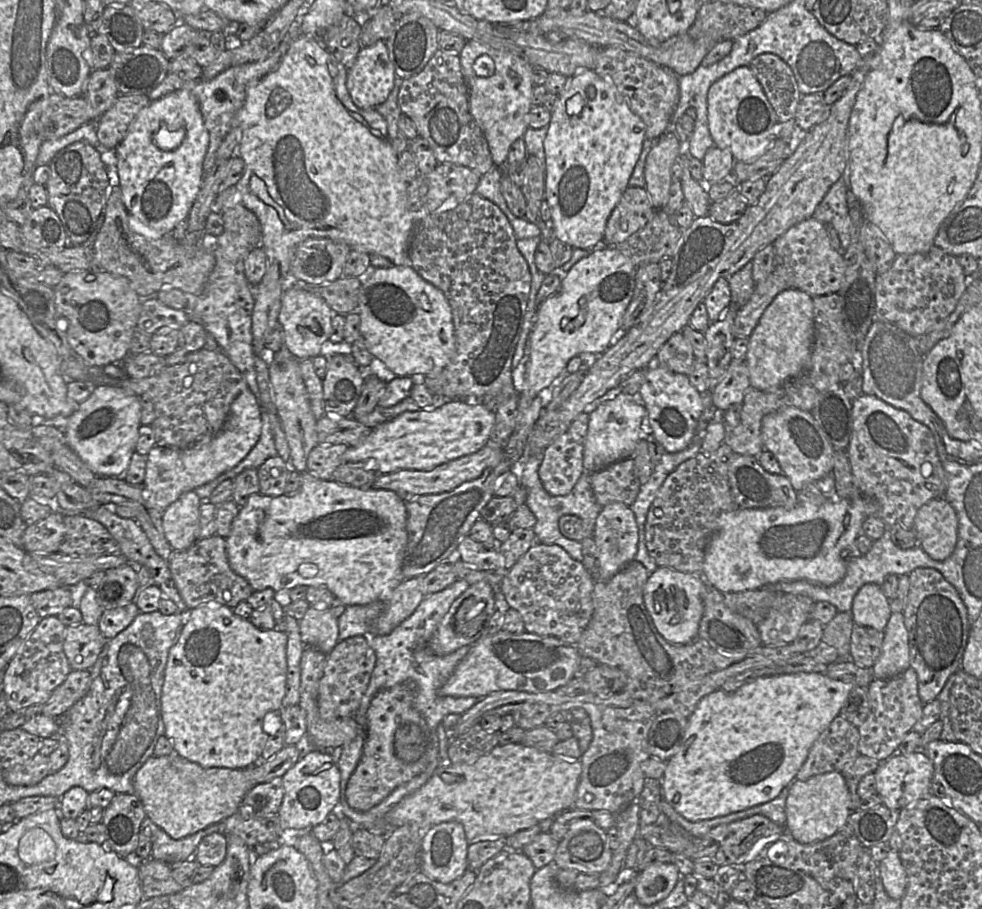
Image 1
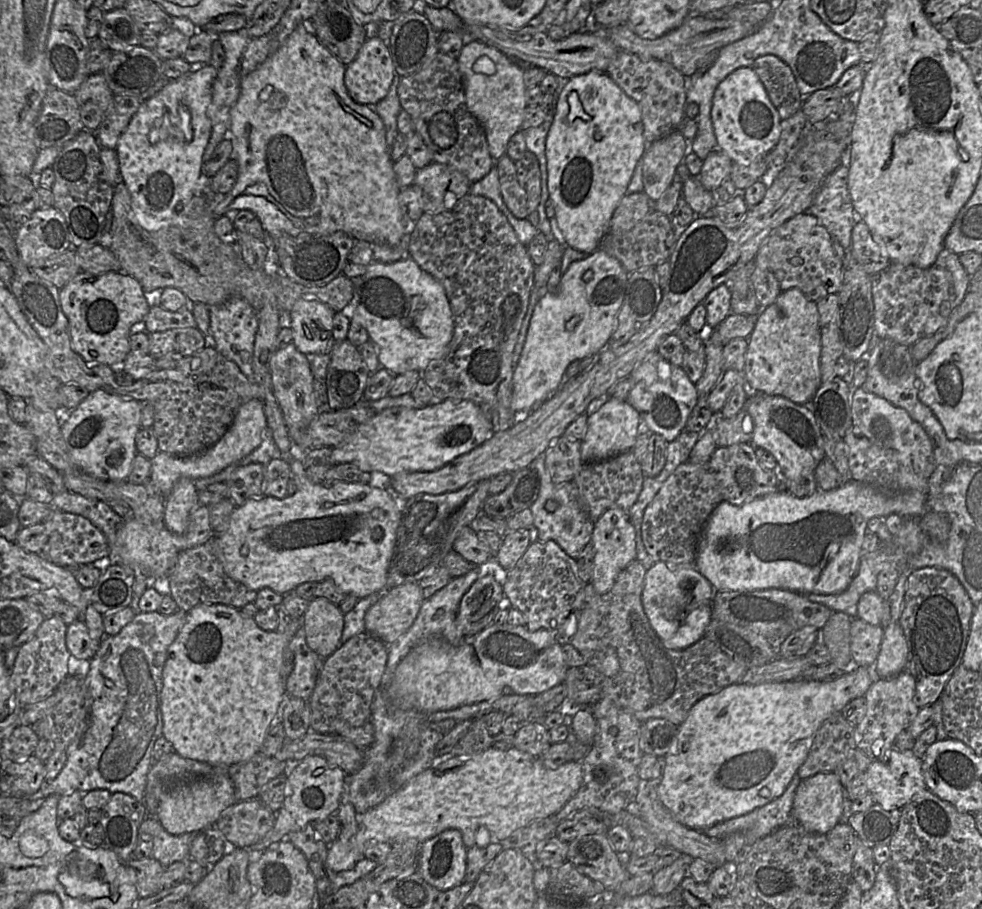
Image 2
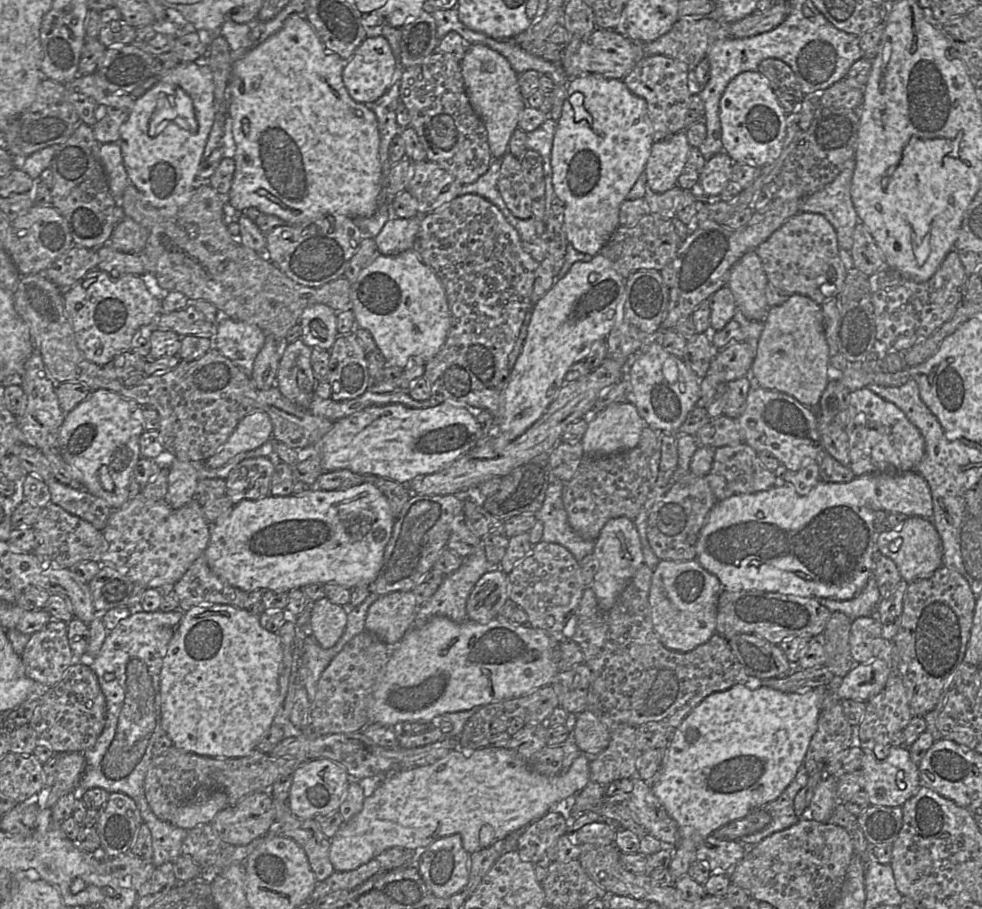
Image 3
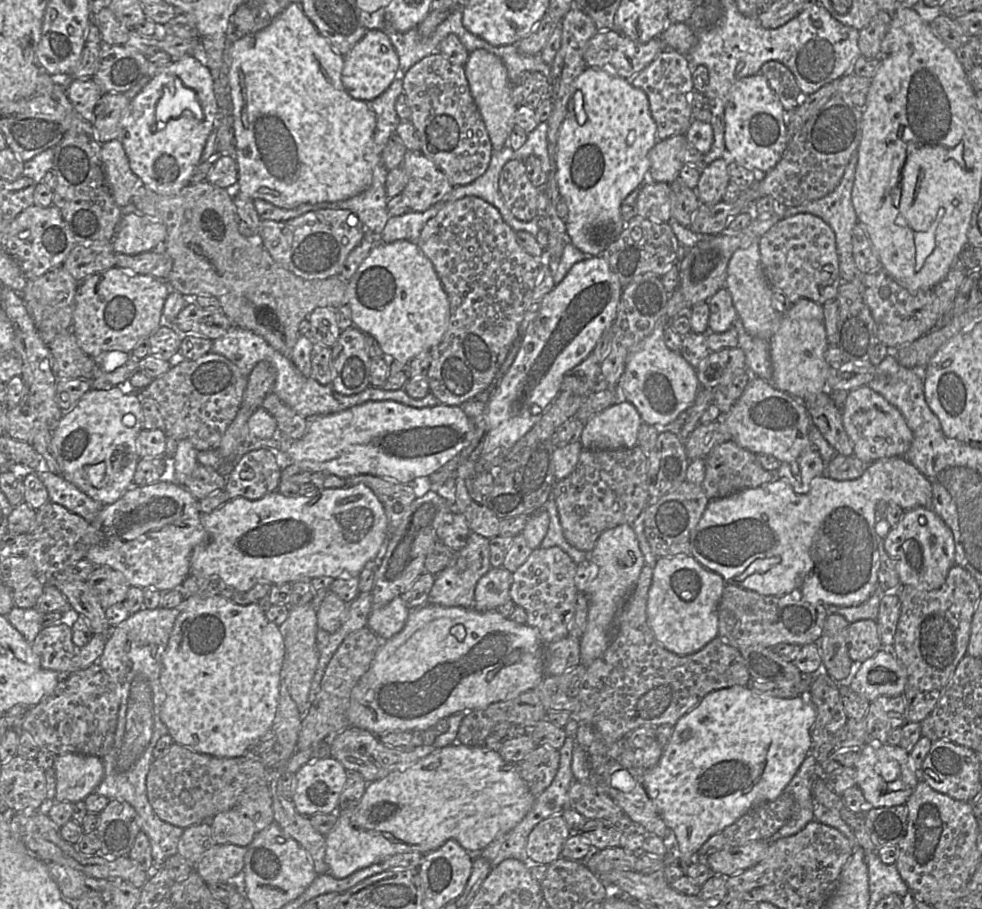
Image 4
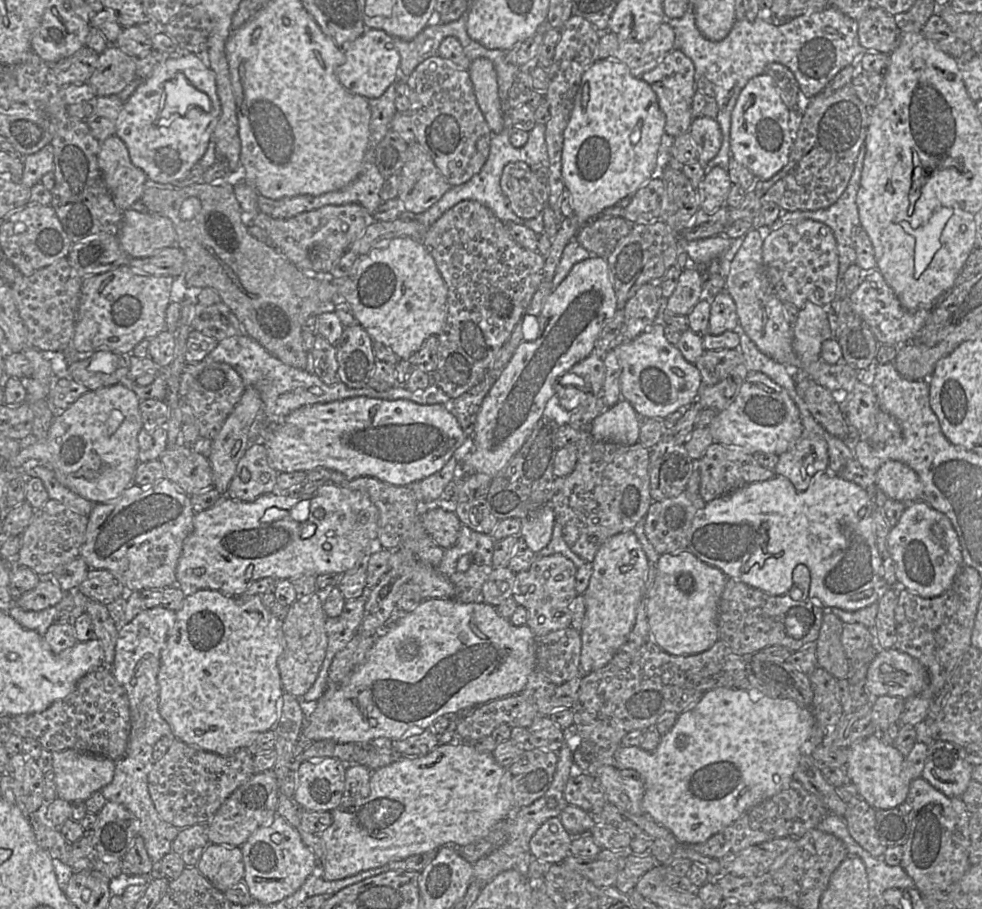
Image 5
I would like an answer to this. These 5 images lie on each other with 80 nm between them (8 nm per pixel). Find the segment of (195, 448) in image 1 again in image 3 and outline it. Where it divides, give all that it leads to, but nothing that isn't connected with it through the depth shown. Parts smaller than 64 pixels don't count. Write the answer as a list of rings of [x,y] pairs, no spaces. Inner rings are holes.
[[[253,411],[237,424],[226,442],[203,462],[208,468],[219,468],[241,452],[254,450],[272,438],[273,426],[266,412]]]

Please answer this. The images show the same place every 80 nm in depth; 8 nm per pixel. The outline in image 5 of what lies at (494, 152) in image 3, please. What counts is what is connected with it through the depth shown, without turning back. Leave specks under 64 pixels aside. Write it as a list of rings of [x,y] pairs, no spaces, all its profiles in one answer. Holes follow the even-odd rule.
[[[477,58],[468,68],[477,104],[493,134],[500,133],[505,127],[497,73],[493,63],[487,58]]]

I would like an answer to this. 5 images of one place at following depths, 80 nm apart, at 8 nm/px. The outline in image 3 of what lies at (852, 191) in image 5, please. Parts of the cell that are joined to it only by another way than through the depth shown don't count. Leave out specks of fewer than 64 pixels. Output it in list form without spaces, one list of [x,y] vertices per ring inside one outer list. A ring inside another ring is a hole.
[[[854,156],[847,160],[837,177],[821,190],[800,201],[799,212],[822,215],[834,228],[838,247],[850,251],[858,215],[851,200],[850,185],[855,168]]]

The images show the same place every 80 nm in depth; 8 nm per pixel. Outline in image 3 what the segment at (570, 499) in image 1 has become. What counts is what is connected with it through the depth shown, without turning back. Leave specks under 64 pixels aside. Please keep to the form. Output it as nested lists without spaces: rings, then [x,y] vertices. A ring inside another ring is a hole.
[[[549,468],[545,499],[534,516],[543,524],[541,542],[563,546],[579,562],[586,555],[593,553],[595,541],[581,538],[570,527],[562,500],[563,487],[564,482],[557,479]]]

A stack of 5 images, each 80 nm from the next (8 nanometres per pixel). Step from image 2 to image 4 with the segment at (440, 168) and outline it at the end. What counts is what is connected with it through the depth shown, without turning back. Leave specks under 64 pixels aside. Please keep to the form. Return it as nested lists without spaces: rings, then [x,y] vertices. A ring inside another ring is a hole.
[[[407,150],[402,163],[407,175],[407,183],[401,195],[407,198],[410,211],[424,212],[440,202],[453,189],[447,176],[421,151]]]

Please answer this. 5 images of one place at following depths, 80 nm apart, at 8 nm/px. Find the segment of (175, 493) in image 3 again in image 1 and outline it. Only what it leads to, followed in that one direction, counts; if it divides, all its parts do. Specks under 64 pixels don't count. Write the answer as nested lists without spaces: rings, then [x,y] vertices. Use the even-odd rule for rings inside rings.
[[[191,490],[182,494],[163,512],[163,531],[173,551],[186,550],[199,539],[201,503],[195,490]]]

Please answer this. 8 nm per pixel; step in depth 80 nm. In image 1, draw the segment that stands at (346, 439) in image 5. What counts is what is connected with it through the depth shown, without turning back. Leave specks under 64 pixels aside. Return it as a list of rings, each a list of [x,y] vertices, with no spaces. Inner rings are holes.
[[[452,399],[439,407],[405,411],[373,428],[359,445],[348,447],[342,460],[366,461],[376,473],[389,474],[399,470],[428,471],[473,454],[488,443],[495,423],[495,412],[478,402],[473,399]]]

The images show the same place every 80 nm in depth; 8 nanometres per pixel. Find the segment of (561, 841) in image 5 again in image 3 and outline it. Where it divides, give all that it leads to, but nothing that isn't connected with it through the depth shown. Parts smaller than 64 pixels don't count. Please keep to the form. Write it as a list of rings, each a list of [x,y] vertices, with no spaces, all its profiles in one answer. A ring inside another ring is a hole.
[[[547,812],[539,820],[530,823],[522,835],[519,837],[517,851],[520,857],[535,865],[538,862],[547,860],[547,850],[557,841],[560,836],[566,835],[567,822],[565,818],[557,812]]]

